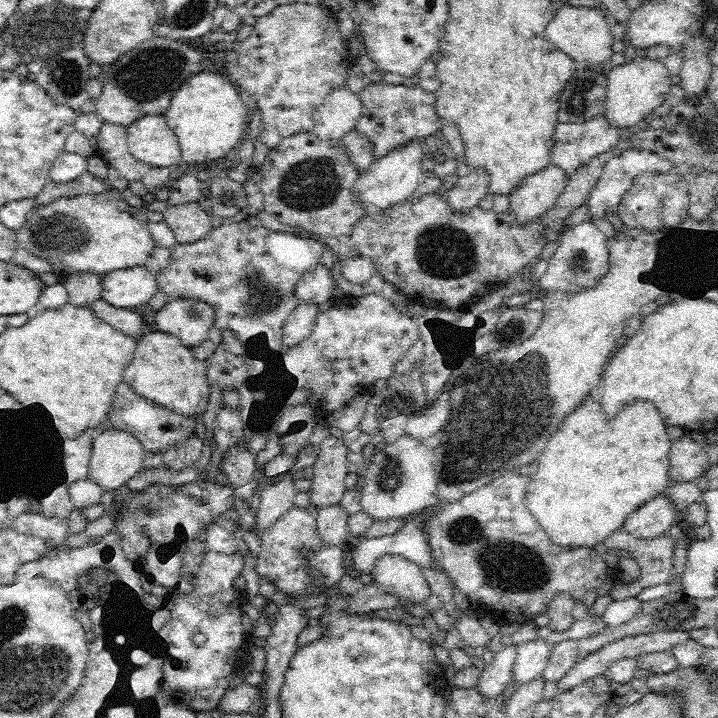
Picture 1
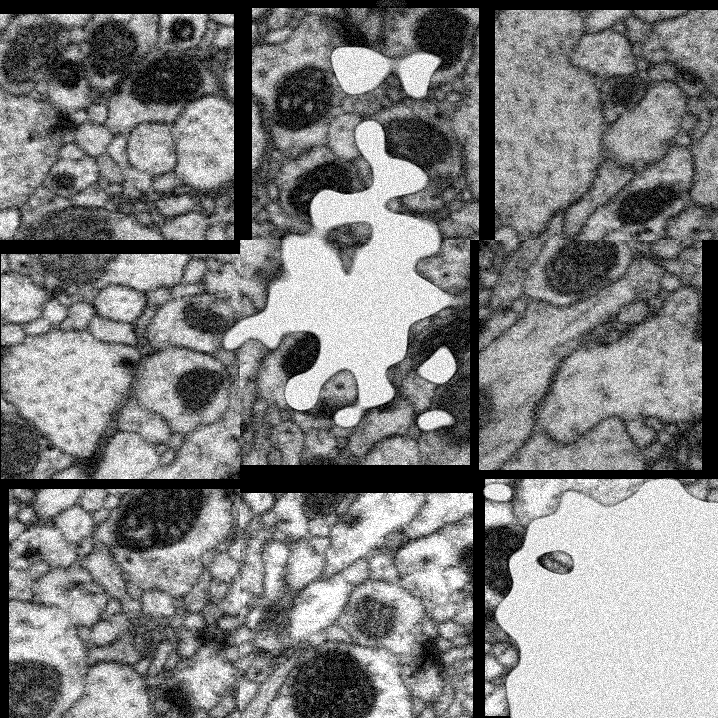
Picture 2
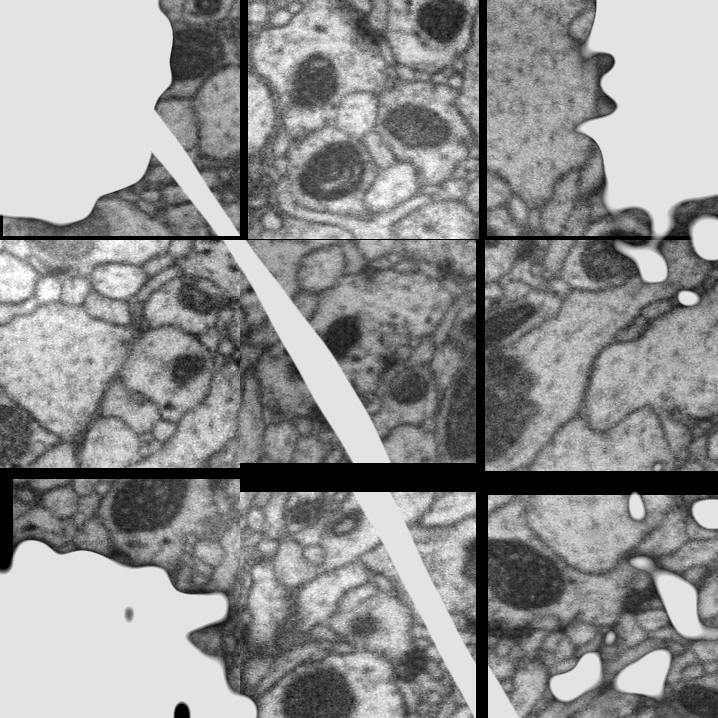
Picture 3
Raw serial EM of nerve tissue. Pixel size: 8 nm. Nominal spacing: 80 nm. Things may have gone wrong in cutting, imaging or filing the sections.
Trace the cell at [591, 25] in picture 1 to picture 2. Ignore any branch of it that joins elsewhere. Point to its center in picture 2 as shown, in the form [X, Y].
[608, 54]

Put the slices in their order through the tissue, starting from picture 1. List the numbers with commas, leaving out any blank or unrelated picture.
1, 3, 2

